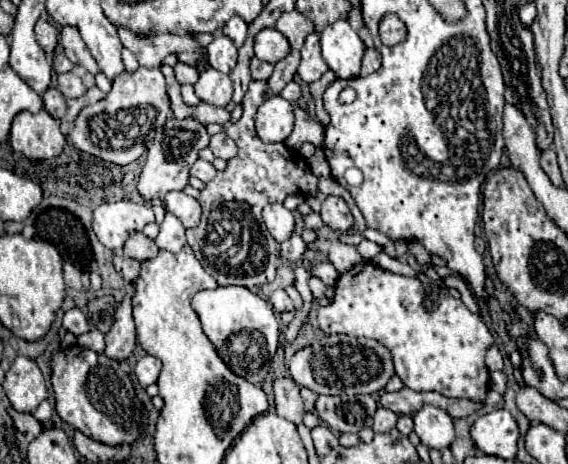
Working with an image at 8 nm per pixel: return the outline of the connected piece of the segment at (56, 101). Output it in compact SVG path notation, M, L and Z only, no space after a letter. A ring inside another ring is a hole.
M47 89L43 95L43 109L53 115L53 119L63 119L67 109L65 109L65 97L61 95L59 89Z

